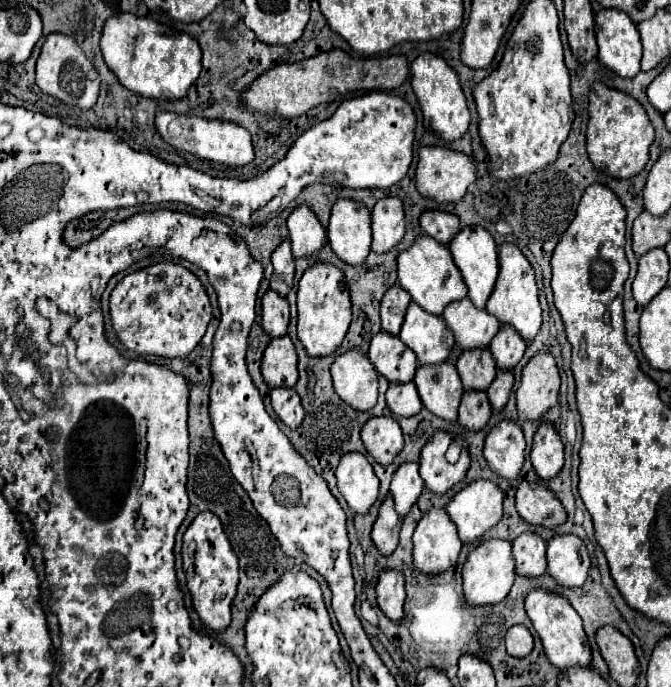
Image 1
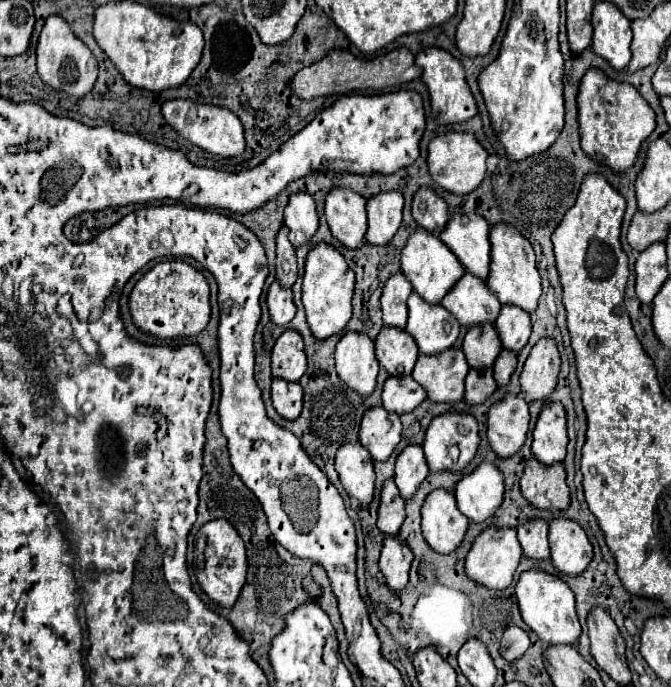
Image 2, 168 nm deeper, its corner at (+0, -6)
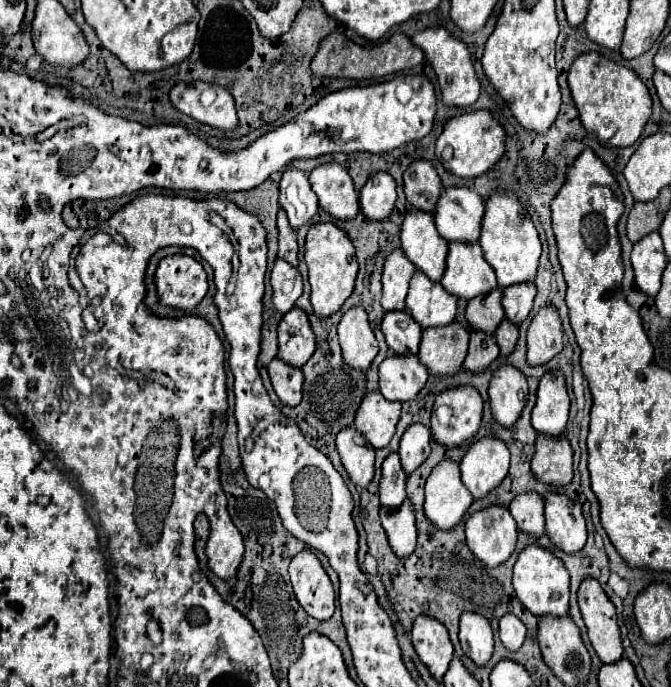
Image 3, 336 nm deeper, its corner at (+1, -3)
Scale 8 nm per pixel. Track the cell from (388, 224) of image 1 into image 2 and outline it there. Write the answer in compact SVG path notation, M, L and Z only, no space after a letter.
M380 192L368 200L366 242L386 246L402 224L404 198L400 192Z

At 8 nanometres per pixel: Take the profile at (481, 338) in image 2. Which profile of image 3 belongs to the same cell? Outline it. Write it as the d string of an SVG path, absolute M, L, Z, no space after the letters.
M501 287L489 295L477 295L477 299L471 299L467 303L467 321L473 329L495 333L497 325L503 321L503 305L501 305Z

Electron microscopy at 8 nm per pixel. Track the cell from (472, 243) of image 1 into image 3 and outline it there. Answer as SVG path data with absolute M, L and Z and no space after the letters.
M445 187L437 207L435 225L447 241L477 241L481 233L483 199L469 187Z

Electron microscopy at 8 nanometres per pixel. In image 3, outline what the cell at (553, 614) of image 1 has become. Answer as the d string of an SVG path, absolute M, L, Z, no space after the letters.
M537 543L527 545L519 553L515 569L513 569L513 587L519 601L535 617L541 617L541 615L561 617L569 613L569 573L561 559L557 559L551 551L543 549Z

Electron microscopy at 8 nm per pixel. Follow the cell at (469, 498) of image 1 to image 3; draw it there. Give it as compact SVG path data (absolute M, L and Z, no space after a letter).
M497 437L475 441L461 461L461 477L475 499L495 489L507 475L509 449Z

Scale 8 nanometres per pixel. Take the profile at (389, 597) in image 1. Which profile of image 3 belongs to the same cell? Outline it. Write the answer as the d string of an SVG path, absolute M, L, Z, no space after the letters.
M405 499L405 503L397 507L397 511L381 509L381 523L389 537L389 545L393 547L397 557L407 557L409 553L413 553L417 543L417 527L413 503L409 503L409 499Z

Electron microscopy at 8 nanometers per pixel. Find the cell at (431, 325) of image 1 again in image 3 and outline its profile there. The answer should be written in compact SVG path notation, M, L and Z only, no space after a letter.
M415 271L407 293L407 309L421 327L441 327L455 319L457 299L441 283L433 283L425 273Z

